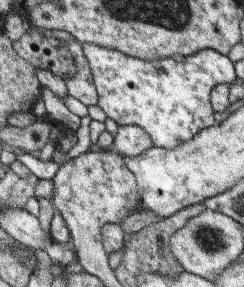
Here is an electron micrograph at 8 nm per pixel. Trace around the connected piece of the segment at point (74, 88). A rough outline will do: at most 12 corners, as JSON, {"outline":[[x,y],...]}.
{"outline":[[76,38],[64,41],[77,67],[65,80],[68,95],[84,105],[97,105],[91,67]]}

